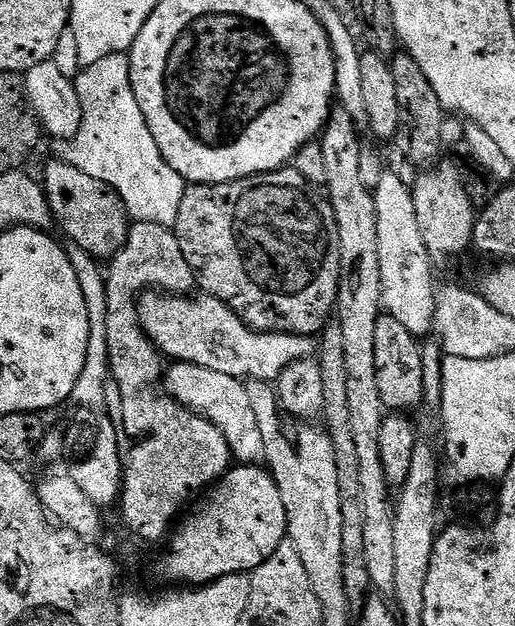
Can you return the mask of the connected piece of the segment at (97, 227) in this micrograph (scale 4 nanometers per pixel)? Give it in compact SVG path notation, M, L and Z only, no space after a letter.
M64 160L46 164L43 185L54 223L61 225L62 232L83 253L109 260L120 252L129 235L131 219L123 200L110 186L95 180L95 176L87 176L87 172L79 172L79 168Z

